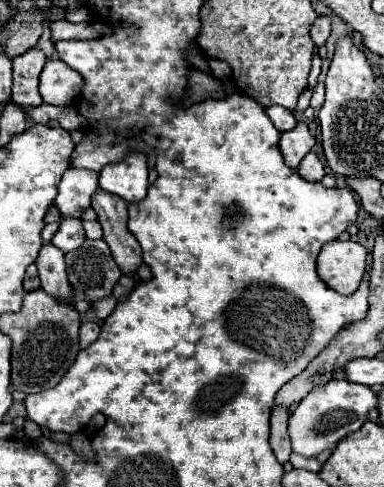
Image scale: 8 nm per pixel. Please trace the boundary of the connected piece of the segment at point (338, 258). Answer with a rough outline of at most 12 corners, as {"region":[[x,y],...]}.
{"region":[[327,242],[317,274],[353,294],[367,268],[359,242]]}

